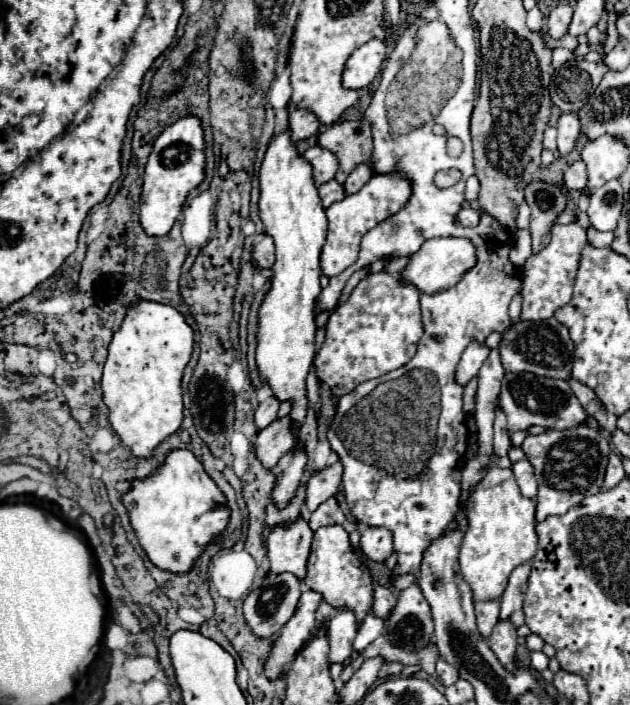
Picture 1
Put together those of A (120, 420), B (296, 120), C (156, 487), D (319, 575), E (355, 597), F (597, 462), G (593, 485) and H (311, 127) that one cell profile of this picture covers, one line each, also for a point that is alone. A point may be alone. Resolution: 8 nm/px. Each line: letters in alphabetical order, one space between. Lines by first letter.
A
B H
C
D E
F G

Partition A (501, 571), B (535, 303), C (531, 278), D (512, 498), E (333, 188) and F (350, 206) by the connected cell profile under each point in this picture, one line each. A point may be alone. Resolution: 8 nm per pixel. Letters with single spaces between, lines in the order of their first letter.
A D
B C
E
F

